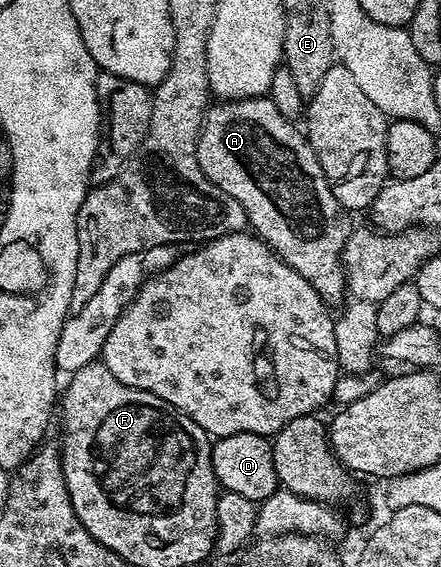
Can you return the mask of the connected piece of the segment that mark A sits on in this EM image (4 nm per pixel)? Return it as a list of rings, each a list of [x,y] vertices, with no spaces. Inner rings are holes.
[[[269,96],[219,100],[208,105],[203,116],[195,155],[206,178],[245,208],[250,229],[305,276],[324,302],[342,303],[347,294],[343,249],[353,223],[333,196],[304,131],[295,125],[277,112],[277,104]]]

